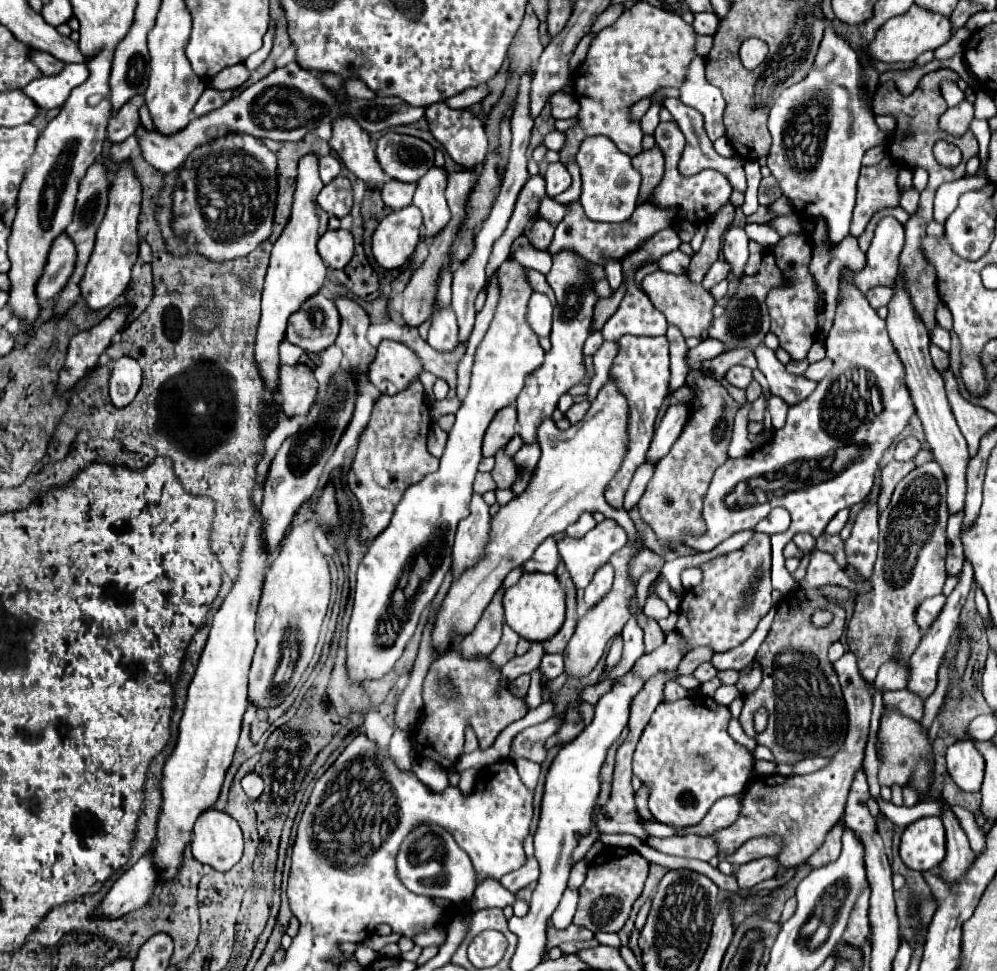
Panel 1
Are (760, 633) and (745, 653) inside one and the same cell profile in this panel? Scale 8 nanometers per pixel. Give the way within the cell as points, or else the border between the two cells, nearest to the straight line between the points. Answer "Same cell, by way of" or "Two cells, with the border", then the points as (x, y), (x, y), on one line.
Same cell, by way of (754, 643)

